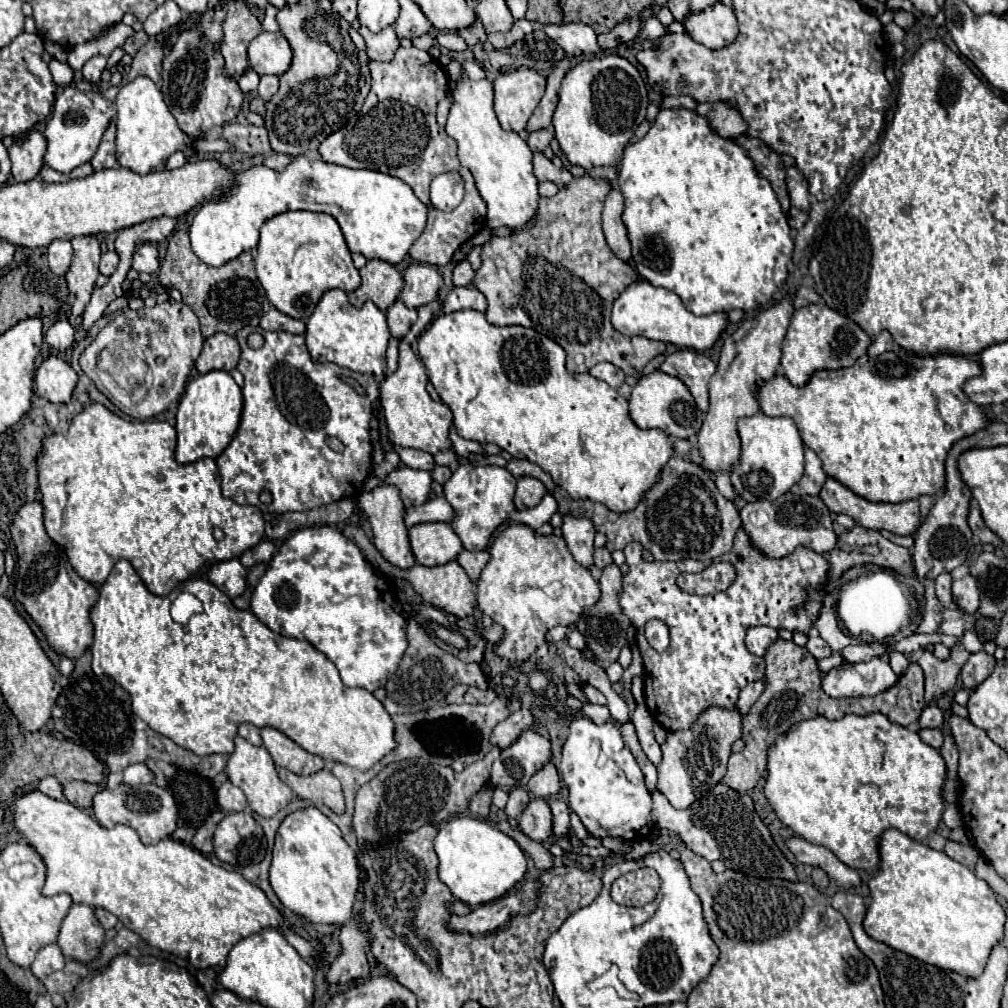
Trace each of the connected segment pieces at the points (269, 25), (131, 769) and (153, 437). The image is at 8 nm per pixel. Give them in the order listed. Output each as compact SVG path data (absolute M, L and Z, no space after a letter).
M269 5L267 11L265 11L265 19L261 21L261 29L263 31L279 31L277 21L275 21L275 13L277 13L277 9L273 5Z
M135 763L135 765L129 765L129 767L123 771L123 781L129 783L129 785L153 783L153 781L155 781L155 775L153 775L153 771L151 771L145 763Z
M101 403L85 405L71 419L67 433L53 433L53 435L43 437L43 453L37 457L37 489L41 495L41 505L45 509L43 511L43 523L45 523L47 535L59 547L65 549L67 559L69 559L71 567L79 573L79 577L83 577L85 581L89 581L93 585L105 583L113 565L119 559L127 559L127 561L131 561L137 575L141 577L141 581L145 583L145 587L151 593L169 595L179 583L183 583L187 579L205 579L205 575L213 563L219 563L221 559L235 559L241 555L241 551L255 547L263 539L263 531L265 531L263 515L261 515L261 511L257 511L257 507L237 505L231 499L225 499L221 495L221 475L219 475L213 459L201 459L201 461L187 463L187 465L179 465L175 461L175 427L167 425L165 421L129 421L129 419L123 419L123 417L111 413Z

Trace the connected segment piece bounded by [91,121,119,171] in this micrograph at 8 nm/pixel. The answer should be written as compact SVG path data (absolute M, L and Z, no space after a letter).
M111 121L109 127L103 133L103 139L99 143L97 153L91 159L91 165L95 171L103 171L103 169L113 169L119 167L117 159L115 159L115 123Z

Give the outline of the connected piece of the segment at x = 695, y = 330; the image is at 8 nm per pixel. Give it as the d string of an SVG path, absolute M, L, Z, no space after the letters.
M637 279L625 291L621 291L619 297L615 299L611 323L613 323L613 329L623 335L641 335L651 341L663 341L663 343L673 343L677 347L705 351L717 341L717 337L727 325L727 319L725 319L725 313L697 317L683 305L683 301L673 291L663 287L653 287L651 283Z

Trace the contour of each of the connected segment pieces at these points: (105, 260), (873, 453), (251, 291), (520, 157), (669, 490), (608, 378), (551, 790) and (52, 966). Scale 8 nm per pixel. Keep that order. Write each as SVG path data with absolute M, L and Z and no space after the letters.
M107 251L107 253L103 253L103 257L101 257L101 265L99 265L99 271L103 273L103 275L113 275L115 273L115 269L117 269L117 263L119 263L119 255L115 253L115 251Z
M889 351L871 359L871 363L863 355L853 367L815 371L803 387L795 387L787 377L775 375L769 381L759 381L755 399L765 415L791 417L795 421L803 443L817 453L827 477L837 479L863 499L901 503L921 495L933 497L943 491L945 455L951 445L989 423L983 409L963 393L963 383L979 373L979 363L961 355L905 355L903 359Z
M177 229L167 245L167 255L159 267L157 273L157 285L159 287L173 287L181 293L181 299L185 305L189 305L201 323L203 337L209 337L213 333L227 333L235 335L239 329L251 325L257 327L263 313L269 311L271 303L255 275L253 257L251 253L241 253L233 261L227 261L221 267L211 267L203 263L189 245L189 233L187 229Z
M451 59L445 67L449 75L447 91L451 93L453 105L449 109L445 131L457 141L457 157L463 167L473 173L475 187L487 203L487 227L511 227L521 229L537 213L539 193L537 179L531 167L531 149L517 133L507 133L499 127L493 111L493 85L489 79L471 81L459 59Z
M671 457L667 461L657 483L643 495L637 507L627 513L615 513L603 503L595 503L589 499L573 499L561 487L551 491L551 495L559 503L559 513L581 515L583 509L585 515L593 521L595 529L607 535L605 547L609 547L609 551L625 549L627 543L637 541L645 549L649 549L657 561L711 561L715 557L721 557L733 547L733 537L741 527L735 505L721 495L709 471L681 457Z
M597 363L595 367L589 369L589 373L591 373L595 379L605 381L611 389L619 389L621 383L625 381L625 373L623 373L619 367L615 367L613 363Z
M553 761L545 763L527 783L527 789L537 795L537 797L551 797L555 793L559 793L561 785L559 785L559 775L557 769L553 765Z
M51 943L47 947L43 947L39 953L37 953L37 959L33 961L31 965L31 971L35 977L39 979L45 979L47 975L51 975L53 971L59 971L63 969L63 953L59 949L57 943Z

